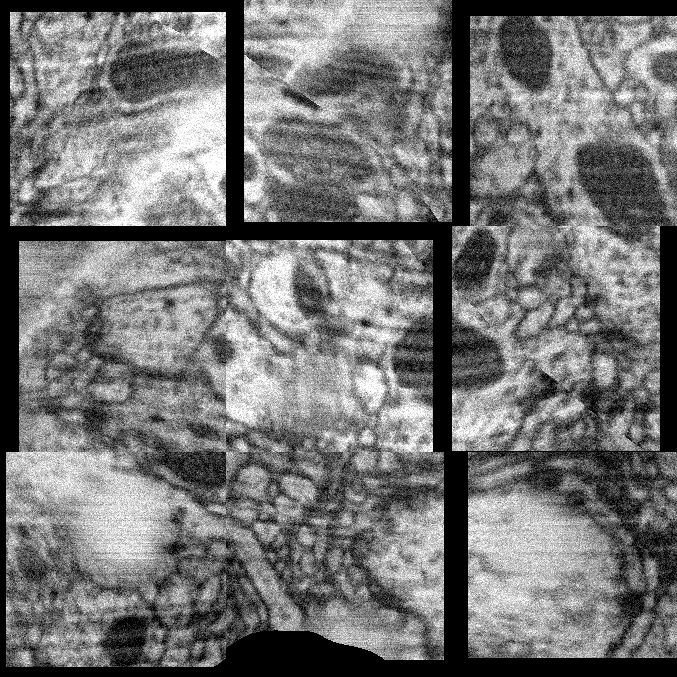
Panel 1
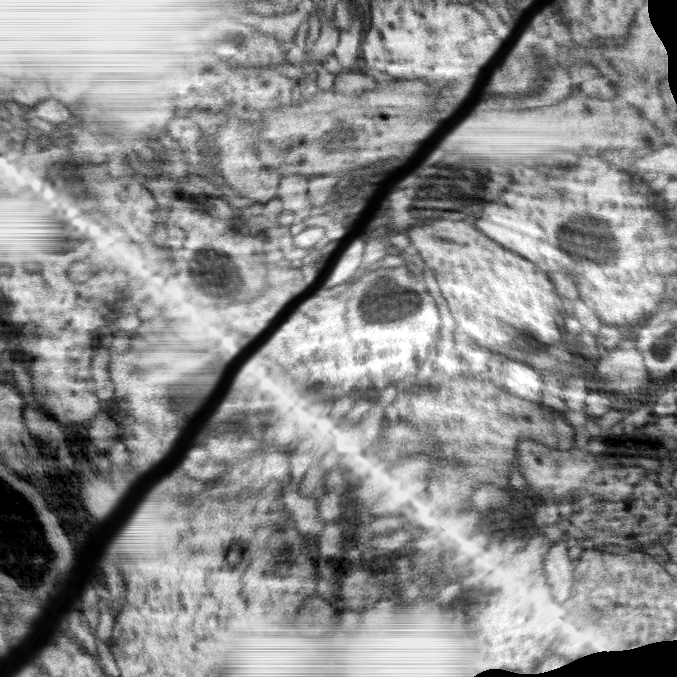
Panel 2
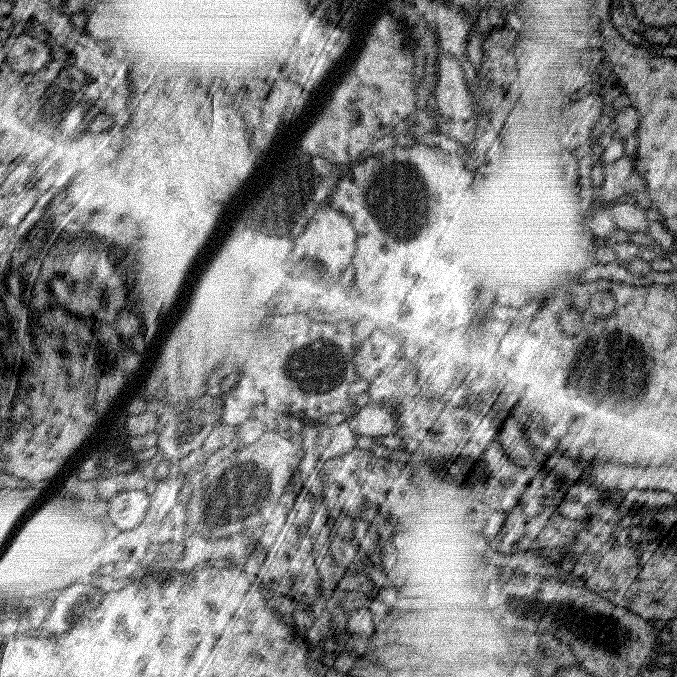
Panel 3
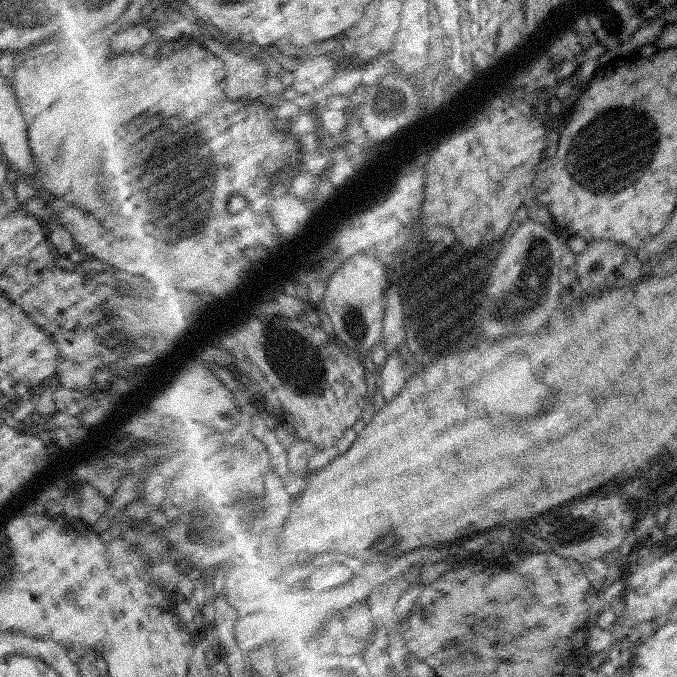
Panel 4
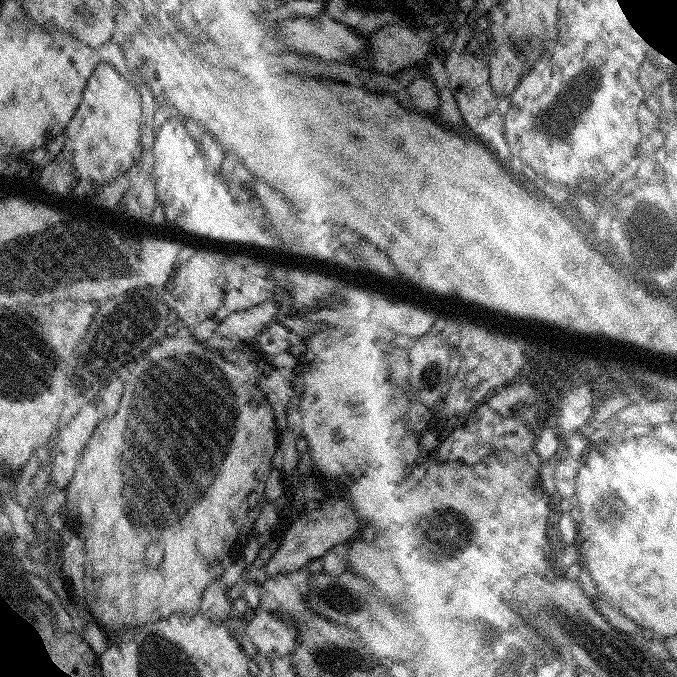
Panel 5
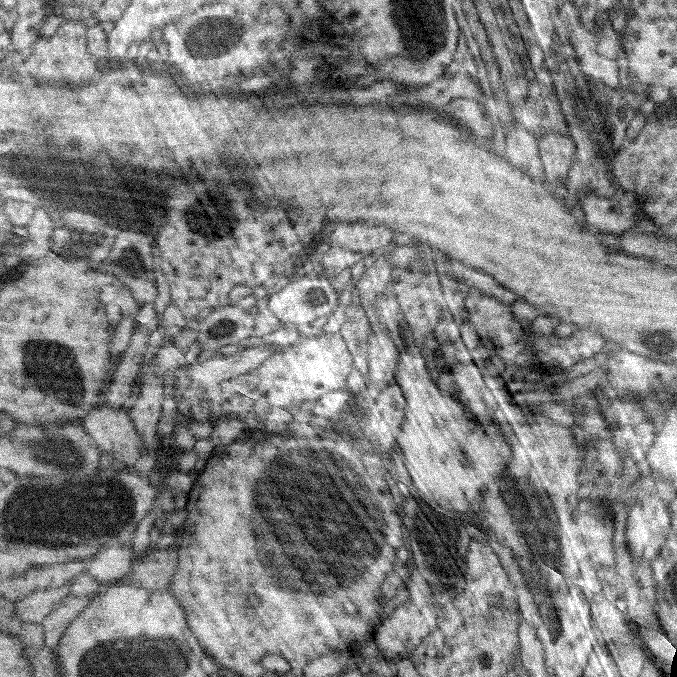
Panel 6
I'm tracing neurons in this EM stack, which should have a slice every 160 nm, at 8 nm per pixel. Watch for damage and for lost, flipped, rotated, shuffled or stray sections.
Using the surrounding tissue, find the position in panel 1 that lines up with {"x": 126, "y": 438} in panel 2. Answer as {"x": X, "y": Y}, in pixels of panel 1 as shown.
{"x": 601, "y": 409}

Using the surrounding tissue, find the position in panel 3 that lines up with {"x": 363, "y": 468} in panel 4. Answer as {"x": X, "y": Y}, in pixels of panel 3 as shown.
{"x": 212, "y": 354}

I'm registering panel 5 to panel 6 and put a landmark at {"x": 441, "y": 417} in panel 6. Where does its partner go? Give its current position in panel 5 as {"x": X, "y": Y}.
{"x": 215, "y": 266}

